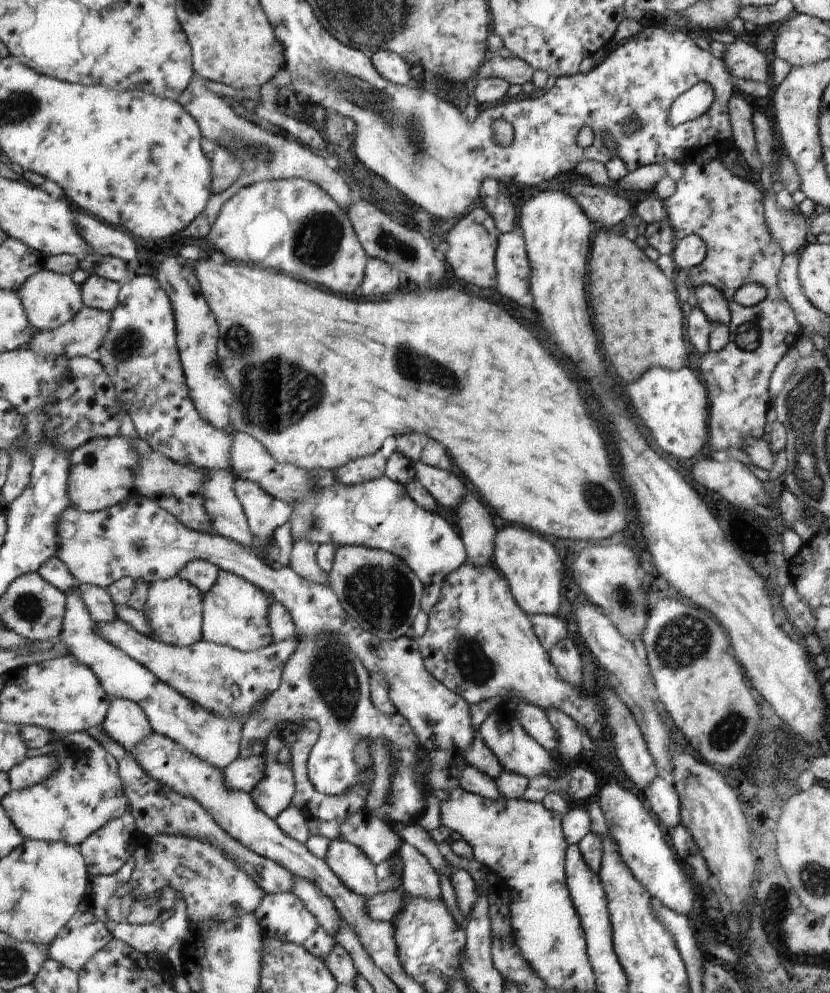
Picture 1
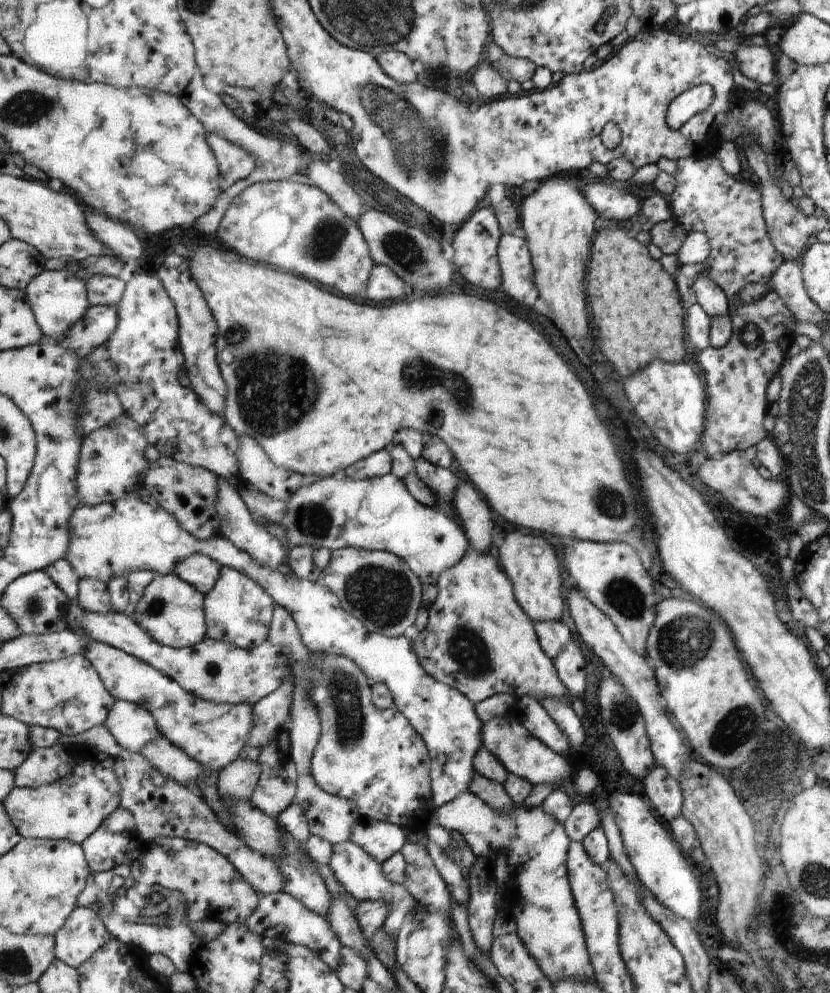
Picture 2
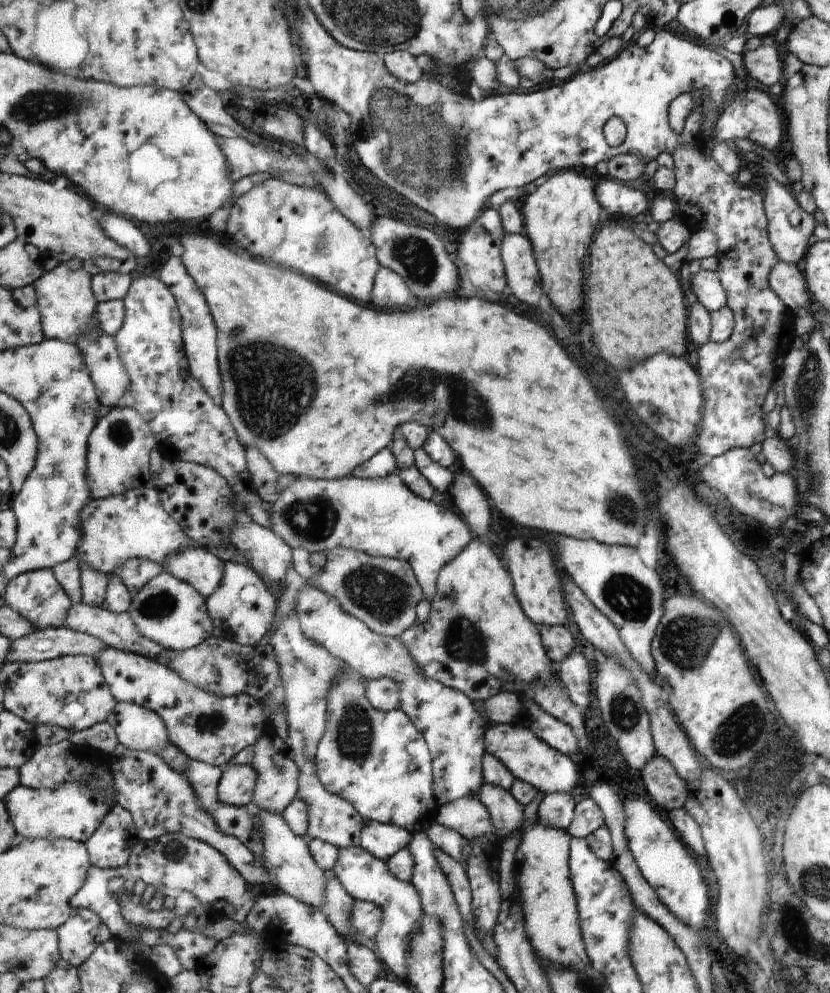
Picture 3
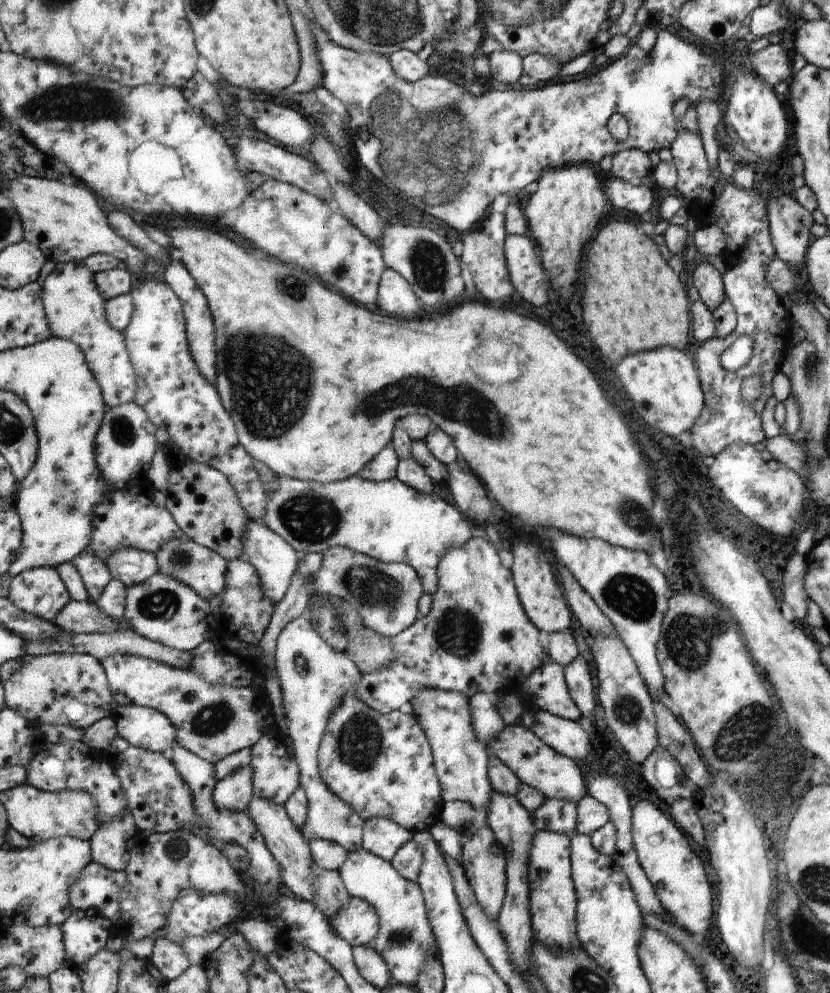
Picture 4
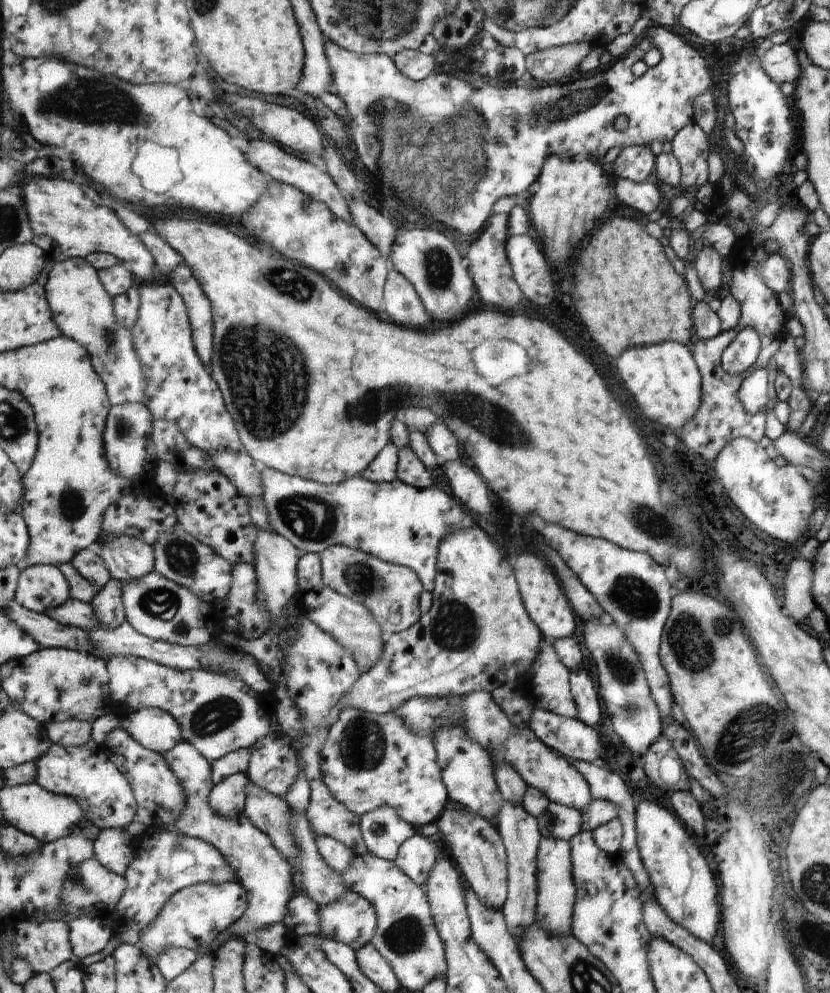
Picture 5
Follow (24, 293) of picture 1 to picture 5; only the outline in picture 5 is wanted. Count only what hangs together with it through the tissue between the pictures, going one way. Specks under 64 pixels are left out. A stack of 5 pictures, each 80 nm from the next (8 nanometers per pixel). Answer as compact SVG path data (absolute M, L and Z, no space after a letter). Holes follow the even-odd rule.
M82 257L55 261L45 284L48 306L51 307L61 336L75 340L91 355L92 366L107 389L111 406L124 403L145 405L147 379L143 364L135 353L134 335L118 323L115 317L114 298L99 279L99 271Z

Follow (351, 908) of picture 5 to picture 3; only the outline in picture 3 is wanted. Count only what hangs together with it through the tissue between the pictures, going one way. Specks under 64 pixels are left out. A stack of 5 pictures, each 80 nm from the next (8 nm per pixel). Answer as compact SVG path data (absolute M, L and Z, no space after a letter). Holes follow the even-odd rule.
M355 899L351 918L353 934L348 942L364 945L376 952L377 934L381 920L382 911L376 904Z

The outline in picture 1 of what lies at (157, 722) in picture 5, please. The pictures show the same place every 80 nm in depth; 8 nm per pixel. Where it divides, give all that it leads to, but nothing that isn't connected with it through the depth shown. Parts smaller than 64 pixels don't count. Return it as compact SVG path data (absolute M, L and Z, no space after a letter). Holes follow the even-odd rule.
M119 698L111 699L102 726L104 732L126 751L153 731L144 711L135 702Z

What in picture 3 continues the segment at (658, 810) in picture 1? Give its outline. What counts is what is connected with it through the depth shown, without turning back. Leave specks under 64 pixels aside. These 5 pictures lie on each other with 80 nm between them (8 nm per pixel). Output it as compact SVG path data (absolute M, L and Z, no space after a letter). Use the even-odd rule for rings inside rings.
M659 754L654 755L644 765L642 777L649 796L653 798L653 802L660 810L670 814L673 810L683 807L682 804L687 798L678 798L678 794L682 792L680 788L684 786L676 786L678 780L676 773L664 757Z

